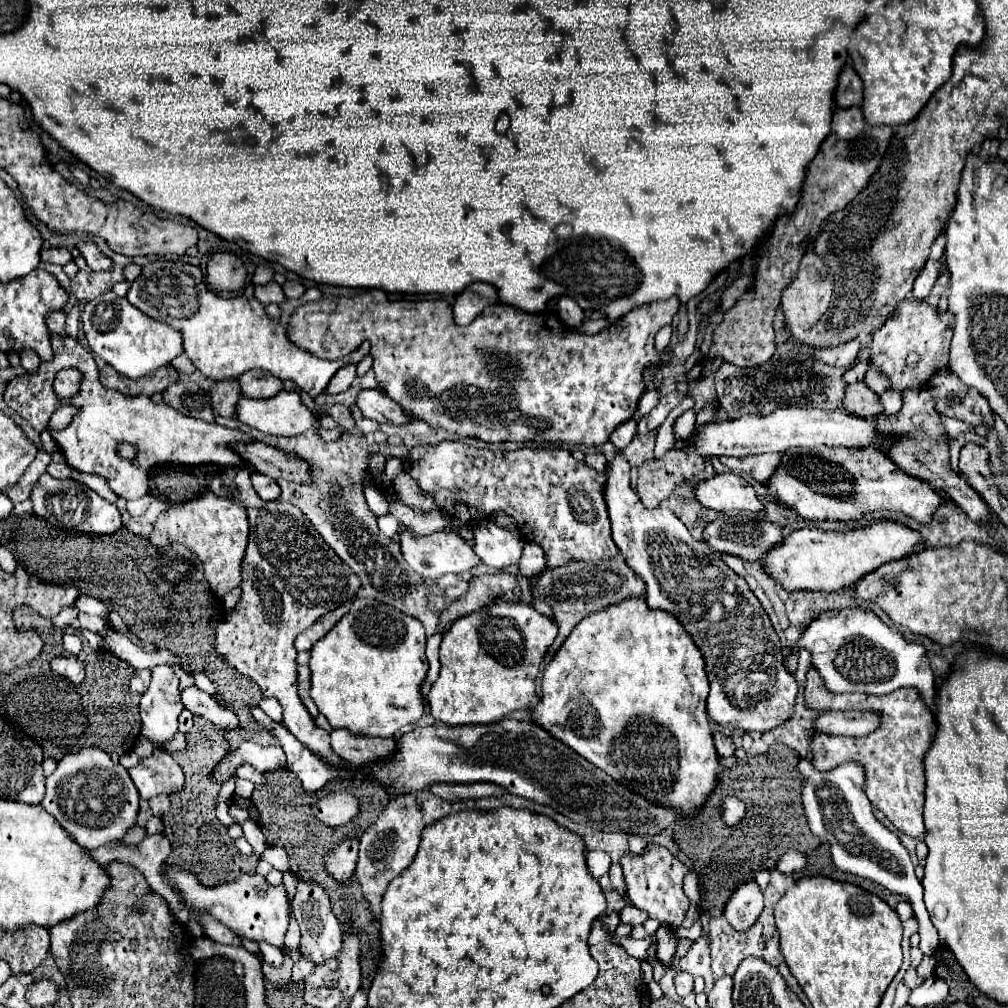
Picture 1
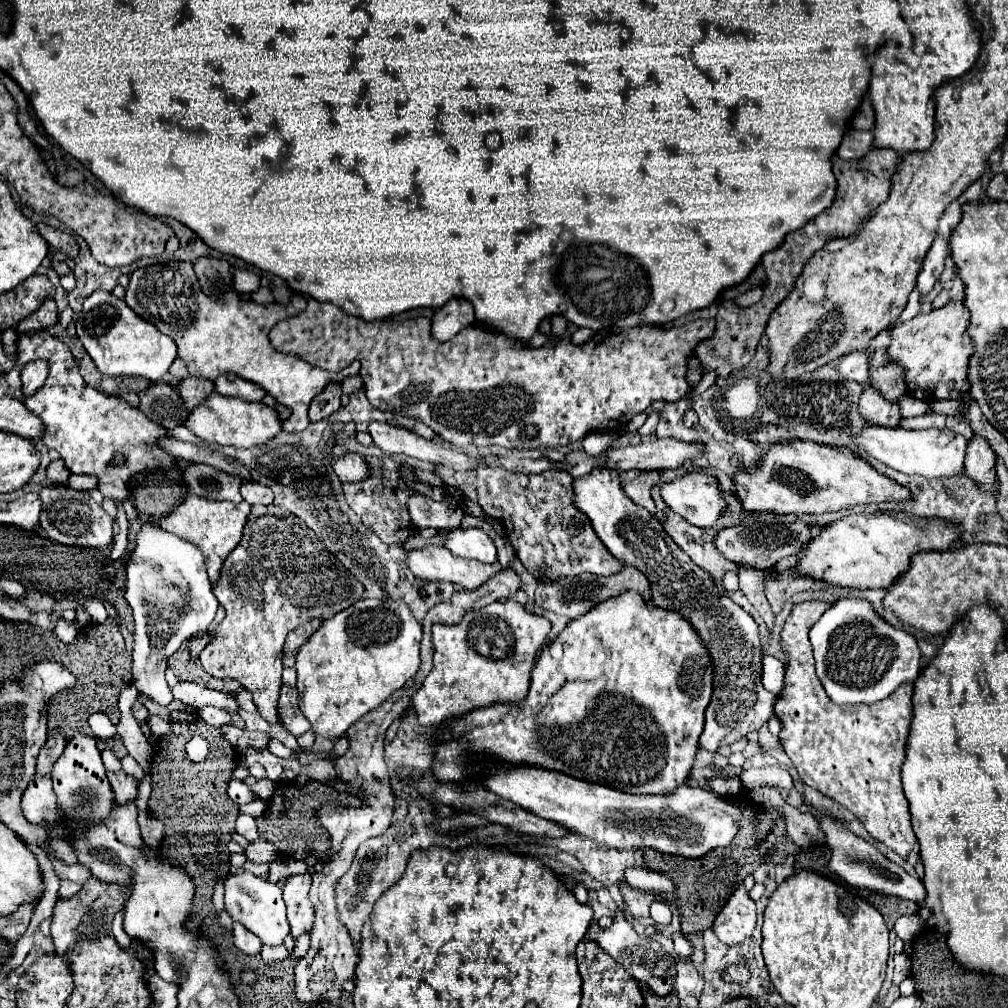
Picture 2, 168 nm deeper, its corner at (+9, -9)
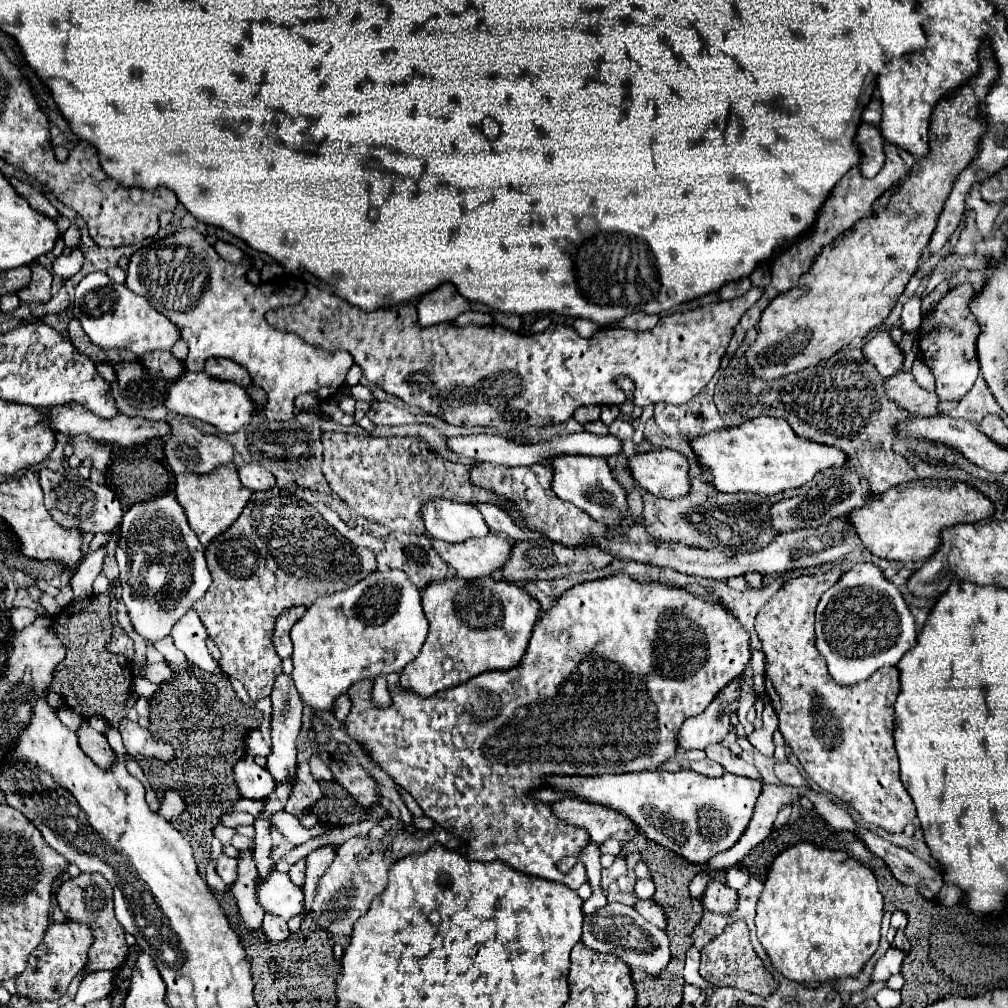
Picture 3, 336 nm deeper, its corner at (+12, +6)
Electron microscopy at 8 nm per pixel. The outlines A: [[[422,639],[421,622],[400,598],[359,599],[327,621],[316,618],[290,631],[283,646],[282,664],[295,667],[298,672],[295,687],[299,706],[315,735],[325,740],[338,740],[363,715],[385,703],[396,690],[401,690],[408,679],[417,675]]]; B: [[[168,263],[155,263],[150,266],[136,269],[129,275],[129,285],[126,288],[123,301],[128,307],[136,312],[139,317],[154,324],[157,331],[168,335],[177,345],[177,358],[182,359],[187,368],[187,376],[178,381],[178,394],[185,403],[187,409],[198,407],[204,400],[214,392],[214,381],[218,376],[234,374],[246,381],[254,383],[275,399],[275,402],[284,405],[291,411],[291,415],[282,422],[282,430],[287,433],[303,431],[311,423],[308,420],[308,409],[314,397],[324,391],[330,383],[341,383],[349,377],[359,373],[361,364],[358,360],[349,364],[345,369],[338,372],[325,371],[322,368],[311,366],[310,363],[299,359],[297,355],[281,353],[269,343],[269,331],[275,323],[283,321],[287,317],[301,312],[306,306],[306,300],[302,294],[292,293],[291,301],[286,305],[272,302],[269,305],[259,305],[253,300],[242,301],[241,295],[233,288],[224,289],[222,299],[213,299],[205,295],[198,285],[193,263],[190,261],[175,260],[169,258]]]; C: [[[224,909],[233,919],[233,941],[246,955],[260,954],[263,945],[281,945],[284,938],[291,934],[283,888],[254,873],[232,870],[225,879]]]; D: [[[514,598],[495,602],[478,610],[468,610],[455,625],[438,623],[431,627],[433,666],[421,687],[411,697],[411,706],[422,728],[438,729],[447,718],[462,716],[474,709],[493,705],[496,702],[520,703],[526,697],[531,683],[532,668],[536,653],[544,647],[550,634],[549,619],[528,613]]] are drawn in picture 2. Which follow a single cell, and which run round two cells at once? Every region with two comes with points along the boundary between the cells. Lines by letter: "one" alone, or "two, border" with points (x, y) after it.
A: two, border (322, 622), (297, 649), (295, 666)
B: two, border (187, 374), (209, 378), (212, 382)
C: two, border (233, 922), (241, 922), (263, 944)
D: one

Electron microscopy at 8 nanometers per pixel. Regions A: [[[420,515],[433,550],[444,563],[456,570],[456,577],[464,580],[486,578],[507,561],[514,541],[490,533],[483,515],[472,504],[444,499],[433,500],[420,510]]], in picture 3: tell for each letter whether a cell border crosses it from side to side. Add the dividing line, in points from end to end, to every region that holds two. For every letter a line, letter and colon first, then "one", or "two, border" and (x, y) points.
A: two, border (490, 533), (482, 538), (469, 538), (457, 542), (448, 542), (436, 538), (431, 539)

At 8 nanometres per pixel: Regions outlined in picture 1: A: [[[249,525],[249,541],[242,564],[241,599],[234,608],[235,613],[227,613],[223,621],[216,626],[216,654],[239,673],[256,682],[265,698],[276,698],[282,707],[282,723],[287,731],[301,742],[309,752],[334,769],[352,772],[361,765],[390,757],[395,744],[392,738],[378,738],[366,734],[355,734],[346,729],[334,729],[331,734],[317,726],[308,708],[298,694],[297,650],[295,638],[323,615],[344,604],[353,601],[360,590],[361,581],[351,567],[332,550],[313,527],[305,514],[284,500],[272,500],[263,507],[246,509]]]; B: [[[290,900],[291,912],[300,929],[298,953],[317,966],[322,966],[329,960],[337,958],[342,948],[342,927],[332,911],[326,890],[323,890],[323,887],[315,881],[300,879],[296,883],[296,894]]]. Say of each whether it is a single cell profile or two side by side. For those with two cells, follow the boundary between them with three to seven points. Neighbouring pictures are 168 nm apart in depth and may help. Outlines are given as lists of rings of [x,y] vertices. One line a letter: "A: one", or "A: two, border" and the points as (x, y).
A: two, border (330, 734), (330, 747), (355, 769)
B: one

